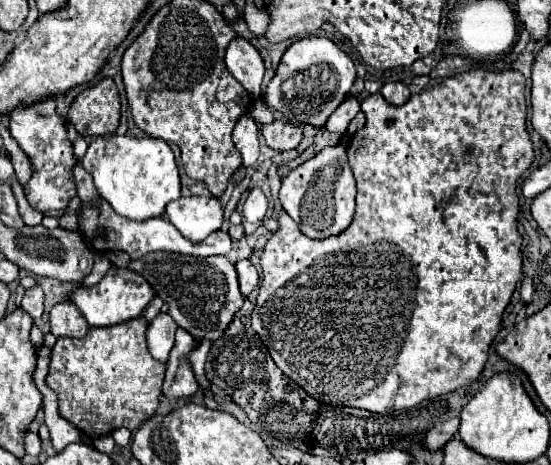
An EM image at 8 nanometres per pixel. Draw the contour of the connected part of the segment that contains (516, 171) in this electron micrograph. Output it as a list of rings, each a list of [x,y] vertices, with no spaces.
[[[482,68],[456,74],[446,78],[434,88],[414,94],[404,106],[392,106],[380,93],[368,96],[362,102],[362,112],[366,114],[366,126],[358,130],[348,144],[348,158],[356,178],[356,214],[346,232],[326,240],[312,240],[300,232],[294,220],[284,212],[280,216],[280,228],[266,242],[260,266],[264,272],[262,286],[258,290],[258,300],[252,312],[252,328],[268,348],[274,364],[294,380],[308,396],[330,406],[350,406],[362,408],[378,414],[392,410],[408,410],[422,400],[452,392],[456,388],[472,384],[486,360],[488,350],[496,334],[500,332],[502,314],[510,302],[516,282],[522,278],[522,238],[516,228],[518,196],[516,180],[528,170],[534,158],[532,142],[524,126],[526,118],[526,80],[520,72],[488,72]]]

